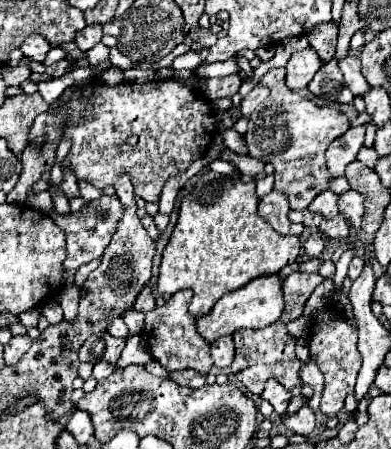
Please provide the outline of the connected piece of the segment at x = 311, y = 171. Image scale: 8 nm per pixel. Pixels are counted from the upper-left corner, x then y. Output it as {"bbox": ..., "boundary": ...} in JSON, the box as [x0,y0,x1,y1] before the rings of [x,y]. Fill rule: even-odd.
{"bbox":[245,67,351,209],"boundary":[[[285,67],[267,71],[261,77],[261,83],[271,89],[271,105],[275,107],[263,107],[249,117],[249,129],[245,133],[247,151],[251,157],[275,167],[275,191],[287,193],[291,209],[307,209],[321,191],[329,189],[333,177],[325,163],[325,151],[331,141],[351,127],[351,123],[339,109],[319,107],[291,91],[285,85]]]}

